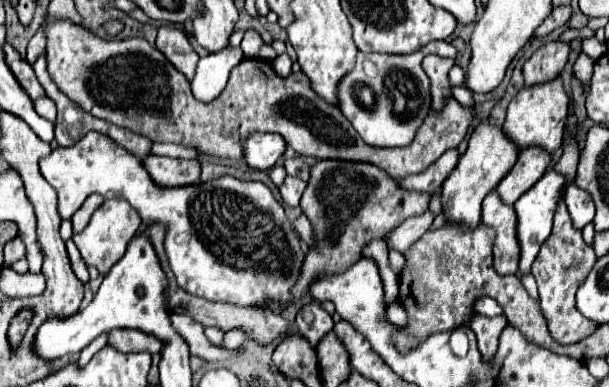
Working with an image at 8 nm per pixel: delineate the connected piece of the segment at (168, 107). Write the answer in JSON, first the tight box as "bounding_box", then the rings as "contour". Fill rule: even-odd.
{"bounding_box":[46,21,474,179],"contour":[[[54,21],[46,25],[48,45],[48,73],[58,85],[58,89],[64,91],[74,103],[78,103],[86,113],[110,121],[118,127],[140,133],[148,137],[154,143],[180,143],[186,147],[196,147],[206,155],[222,157],[222,159],[242,159],[242,143],[244,137],[260,131],[260,133],[278,133],[284,137],[286,145],[292,147],[296,153],[316,159],[344,159],[344,161],[360,161],[360,163],[372,163],[386,171],[394,179],[402,179],[412,173],[424,171],[428,165],[432,165],[444,151],[456,149],[460,141],[464,139],[468,131],[468,123],[474,117],[474,109],[464,109],[456,99],[448,99],[442,113],[430,113],[422,127],[418,129],[414,141],[408,147],[400,149],[376,149],[366,145],[360,135],[352,129],[350,121],[342,115],[340,109],[332,109],[332,105],[324,105],[316,93],[312,93],[312,87],[308,85],[308,77],[304,73],[292,73],[290,77],[282,79],[276,75],[272,65],[268,61],[260,59],[244,59],[240,65],[232,69],[232,77],[226,85],[226,89],[212,101],[212,103],[200,103],[194,99],[190,91],[190,83],[186,77],[180,77],[176,69],[172,69],[172,63],[146,39],[134,37],[134,39],[102,39],[94,35],[92,31],[72,25],[70,21]]]}

